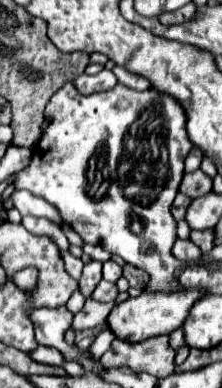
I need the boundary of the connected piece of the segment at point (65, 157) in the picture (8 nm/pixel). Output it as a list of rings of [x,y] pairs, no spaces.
[[[66,83],[50,99],[46,115],[52,117],[52,121],[38,141],[38,153],[32,157],[30,165],[16,173],[16,189],[26,189],[52,203],[62,215],[62,221],[68,223],[84,243],[100,245],[108,253],[116,253],[126,263],[146,271],[150,275],[148,293],[184,291],[174,271],[200,265],[200,261],[182,262],[172,255],[172,245],[176,241],[172,201],[184,175],[184,159],[192,149],[186,135],[186,115],[180,103],[154,89],[134,91],[120,83],[110,91],[84,97],[78,95],[72,83]]]

